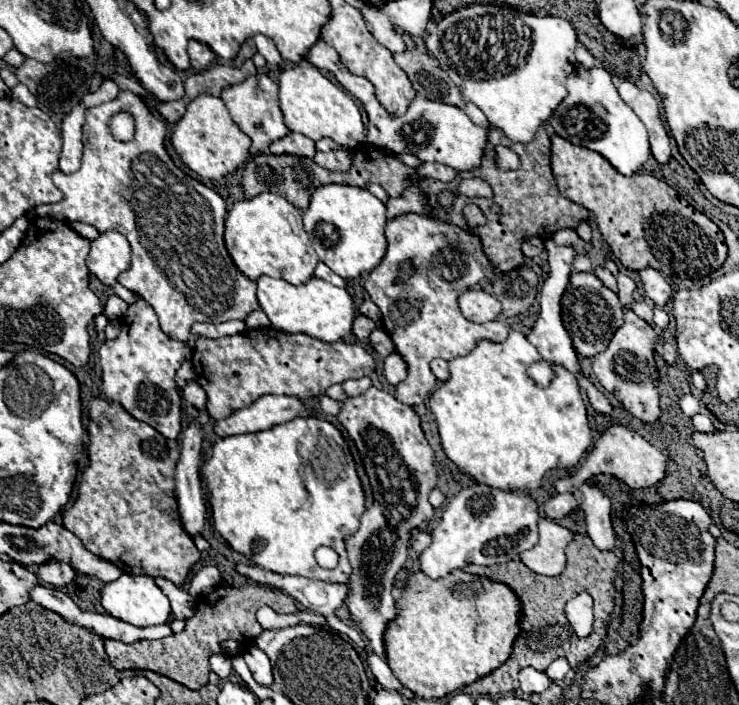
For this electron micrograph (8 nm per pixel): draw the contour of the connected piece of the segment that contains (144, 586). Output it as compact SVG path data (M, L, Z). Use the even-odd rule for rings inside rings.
M122 574L118 580L108 582L102 590L102 606L106 608L106 612L118 620L124 620L132 626L138 628L146 628L146 626L158 626L158 624L166 624L172 610L170 610L170 602L164 596L164 592L156 586L154 578L150 576L130 576L130 574Z

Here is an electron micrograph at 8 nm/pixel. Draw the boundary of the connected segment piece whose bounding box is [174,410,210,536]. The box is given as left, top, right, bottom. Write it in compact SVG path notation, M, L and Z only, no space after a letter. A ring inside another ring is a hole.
M206 410L198 412L198 418L182 432L182 438L180 438L180 446L182 446L182 452L180 452L180 460L176 464L176 500L178 500L178 510L180 510L180 516L182 516L182 524L184 524L184 530L190 534L190 536L196 536L202 532L204 528L204 522L206 522L206 506L204 506L204 494L202 494L202 486L200 486L200 474L198 474L198 466L200 466L200 450L202 450L202 428L204 424L208 422L208 414Z

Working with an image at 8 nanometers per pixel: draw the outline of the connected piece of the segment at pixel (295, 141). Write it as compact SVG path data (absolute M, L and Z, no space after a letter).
M290 132L288 136L276 140L270 144L268 148L270 154L294 154L294 156L306 156L306 158L312 158L316 148L314 148L314 142L310 138L306 138L304 134L296 134L296 132Z

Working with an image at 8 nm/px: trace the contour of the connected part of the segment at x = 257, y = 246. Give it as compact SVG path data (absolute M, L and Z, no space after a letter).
M272 192L258 194L252 200L236 202L226 216L224 240L234 264L250 280L272 276L300 286L314 276L314 268L320 262L308 234L302 228L302 212L286 198Z

